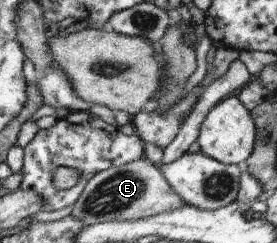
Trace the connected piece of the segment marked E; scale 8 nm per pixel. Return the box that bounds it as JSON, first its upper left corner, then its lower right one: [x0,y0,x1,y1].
[71,158,185,225]

